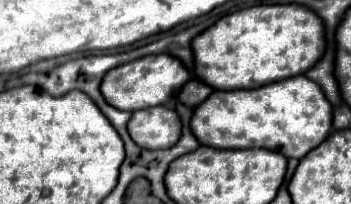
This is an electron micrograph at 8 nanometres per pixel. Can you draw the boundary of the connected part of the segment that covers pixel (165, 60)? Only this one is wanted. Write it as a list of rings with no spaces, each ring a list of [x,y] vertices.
[[[160,53],[160,55],[146,55],[138,61],[130,61],[126,65],[114,67],[110,69],[100,85],[100,91],[104,91],[104,99],[106,103],[110,103],[112,107],[120,109],[120,111],[138,111],[138,109],[146,109],[146,107],[154,107],[154,105],[164,105],[170,103],[174,99],[174,95],[178,95],[178,91],[182,89],[182,85],[192,77],[192,73],[174,57]]]

